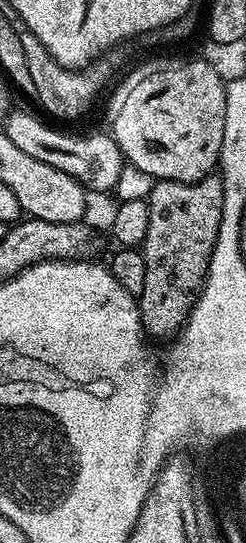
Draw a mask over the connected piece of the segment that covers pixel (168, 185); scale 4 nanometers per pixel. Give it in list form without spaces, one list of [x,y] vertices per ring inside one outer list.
[[[212,174],[201,178],[197,182],[173,182],[172,180],[157,180],[151,188],[145,199],[145,207],[148,212],[148,232],[141,245],[141,251],[145,258],[145,286],[141,290],[141,294],[137,297],[139,305],[139,317],[143,323],[144,333],[148,337],[151,336],[171,336],[174,337],[179,329],[187,323],[187,315],[191,312],[191,307],[195,304],[195,299],[199,296],[199,292],[203,288],[203,280],[207,277],[207,267],[211,261],[213,254],[213,246],[219,237],[219,227],[221,226],[221,214],[223,213],[223,178],[222,175]]]

